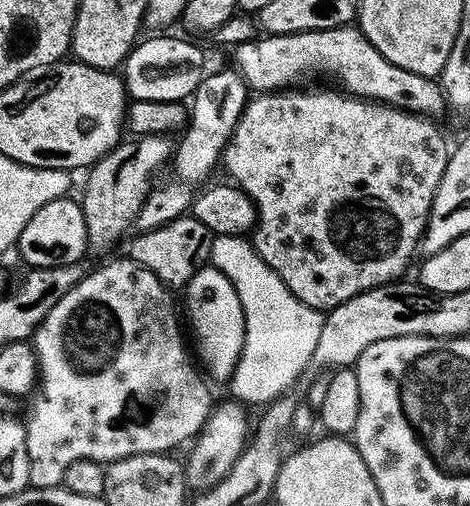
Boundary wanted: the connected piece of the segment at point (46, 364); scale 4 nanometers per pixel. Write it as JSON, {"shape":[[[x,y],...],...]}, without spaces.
{"shape":[[[130,259],[111,261],[104,269],[99,269],[96,273],[89,274],[88,277],[86,274],[68,293],[63,294],[57,304],[47,312],[43,322],[35,328],[33,346],[38,357],[38,376],[41,378],[42,387],[44,385],[47,388],[47,398],[32,407],[32,417],[25,421],[27,454],[29,455],[29,482],[34,488],[56,488],[63,480],[65,467],[69,467],[69,463],[73,463],[77,459],[89,458],[108,465],[138,453],[164,454],[168,451],[167,449],[181,444],[186,437],[194,438],[199,430],[207,424],[207,419],[213,408],[213,400],[211,401],[211,393],[207,390],[208,382],[205,380],[200,366],[193,360],[193,353],[185,340],[184,330],[183,333],[179,330],[181,317],[180,314],[179,317],[175,314],[175,301],[171,298],[171,293],[172,290],[168,286],[161,284],[155,275],[145,271],[137,262]]]}

